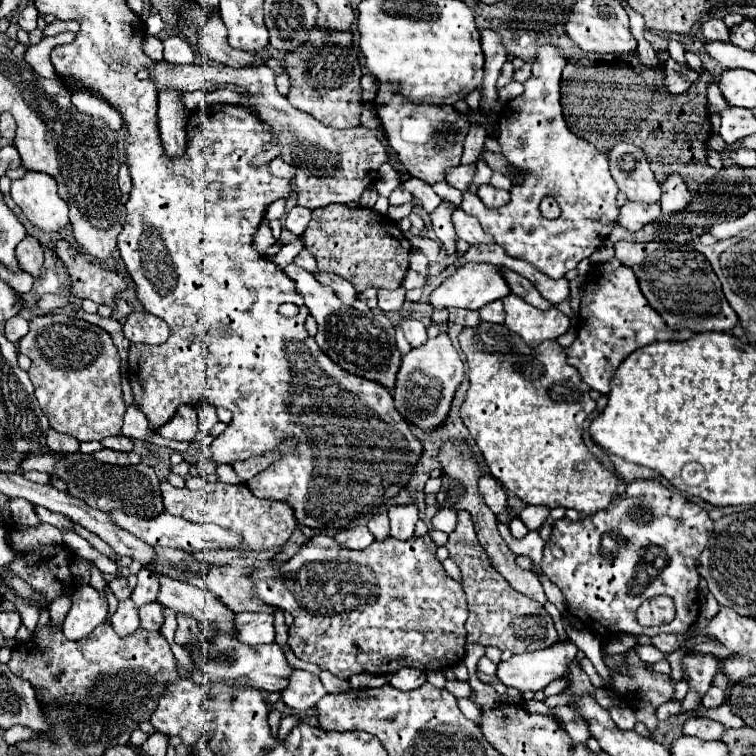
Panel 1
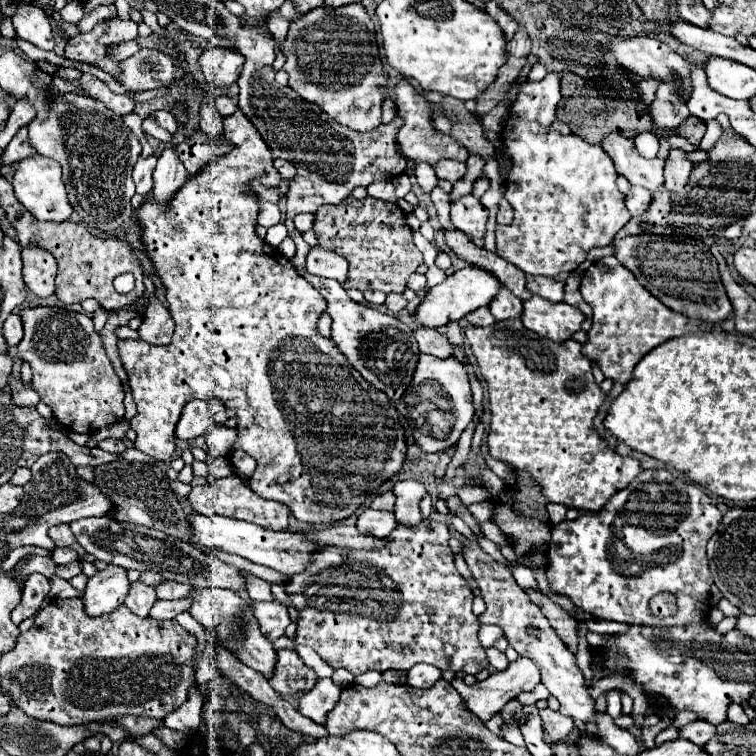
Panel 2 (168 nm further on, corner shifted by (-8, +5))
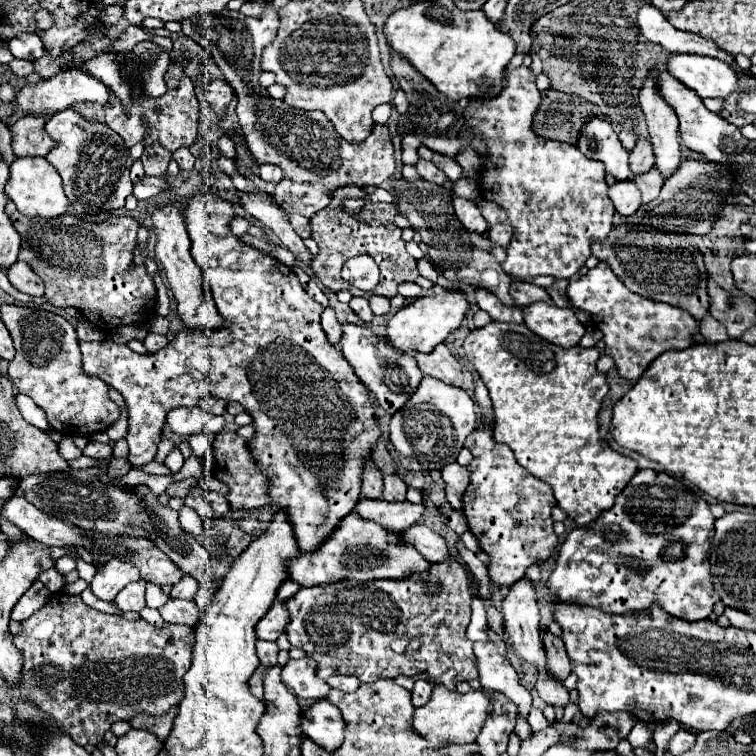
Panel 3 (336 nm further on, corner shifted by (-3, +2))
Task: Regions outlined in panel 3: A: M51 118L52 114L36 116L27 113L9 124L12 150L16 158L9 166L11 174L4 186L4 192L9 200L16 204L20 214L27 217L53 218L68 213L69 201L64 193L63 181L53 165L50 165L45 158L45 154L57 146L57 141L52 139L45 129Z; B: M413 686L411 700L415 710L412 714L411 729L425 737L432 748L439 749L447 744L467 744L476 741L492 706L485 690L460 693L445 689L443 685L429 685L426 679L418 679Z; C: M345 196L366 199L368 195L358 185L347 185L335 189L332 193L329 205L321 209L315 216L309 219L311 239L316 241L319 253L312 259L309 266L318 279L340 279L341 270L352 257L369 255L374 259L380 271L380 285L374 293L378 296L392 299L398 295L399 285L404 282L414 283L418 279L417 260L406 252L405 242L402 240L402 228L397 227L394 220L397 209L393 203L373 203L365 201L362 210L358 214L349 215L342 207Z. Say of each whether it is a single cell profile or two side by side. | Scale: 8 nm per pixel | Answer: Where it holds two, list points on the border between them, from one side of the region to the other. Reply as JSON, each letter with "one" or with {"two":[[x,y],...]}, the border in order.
{"A":{"two":[[44,157],[32,155],[18,156],[16,158]]},"B":{"two":[[433,686],[431,696],[427,702],[415,708]]},"C":"one"}

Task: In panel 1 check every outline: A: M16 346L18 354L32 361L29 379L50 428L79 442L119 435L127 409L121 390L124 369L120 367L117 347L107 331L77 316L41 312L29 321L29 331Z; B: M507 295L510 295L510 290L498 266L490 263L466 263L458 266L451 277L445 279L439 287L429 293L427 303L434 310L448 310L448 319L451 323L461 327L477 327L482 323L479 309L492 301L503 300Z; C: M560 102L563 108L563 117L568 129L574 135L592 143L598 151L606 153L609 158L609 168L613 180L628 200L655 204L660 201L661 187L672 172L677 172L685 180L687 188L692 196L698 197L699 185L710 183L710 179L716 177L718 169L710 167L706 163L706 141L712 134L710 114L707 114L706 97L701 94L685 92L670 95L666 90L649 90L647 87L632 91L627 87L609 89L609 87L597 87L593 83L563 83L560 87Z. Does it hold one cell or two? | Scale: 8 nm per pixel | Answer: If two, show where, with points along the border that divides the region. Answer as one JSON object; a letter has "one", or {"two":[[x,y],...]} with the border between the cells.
{"A":"one","B":{"two":[[448,310],[456,307],[478,311]]},"C":{"two":[[605,152],[619,141],[635,144],[642,151],[654,177],[660,183]]}}

